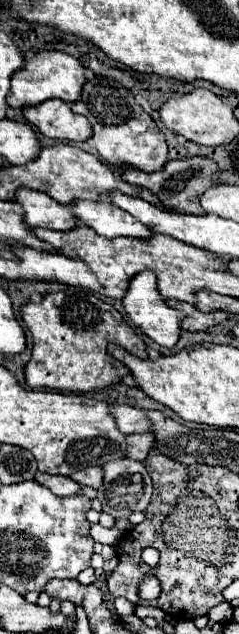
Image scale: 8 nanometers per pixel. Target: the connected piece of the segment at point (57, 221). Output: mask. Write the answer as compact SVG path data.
M19 189L17 203L23 207L25 223L31 229L41 227L41 229L53 229L53 231L69 231L79 227L79 217L75 217L69 211L69 207L51 201L47 193Z

